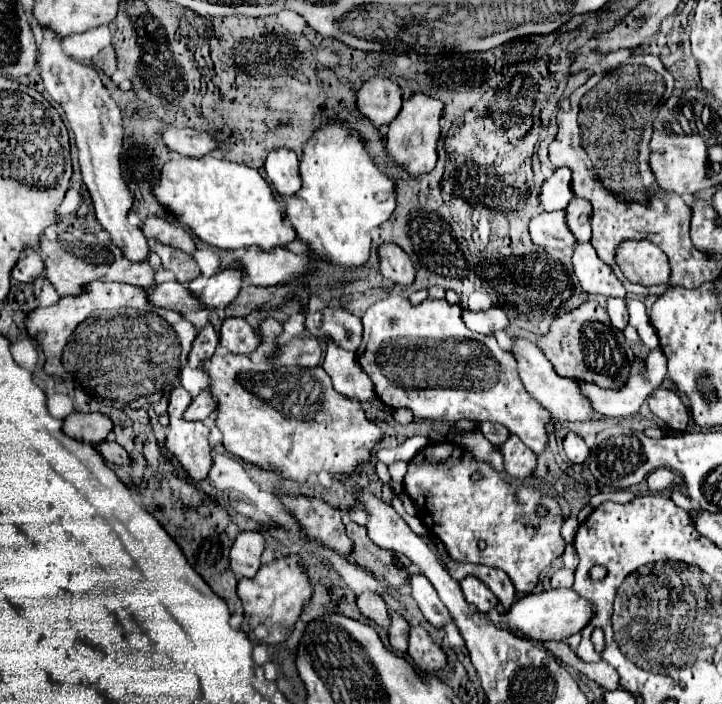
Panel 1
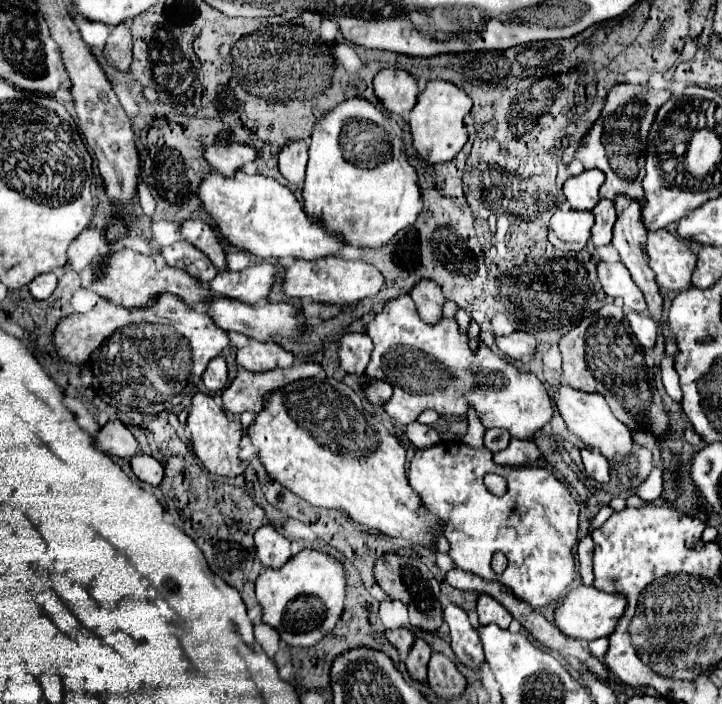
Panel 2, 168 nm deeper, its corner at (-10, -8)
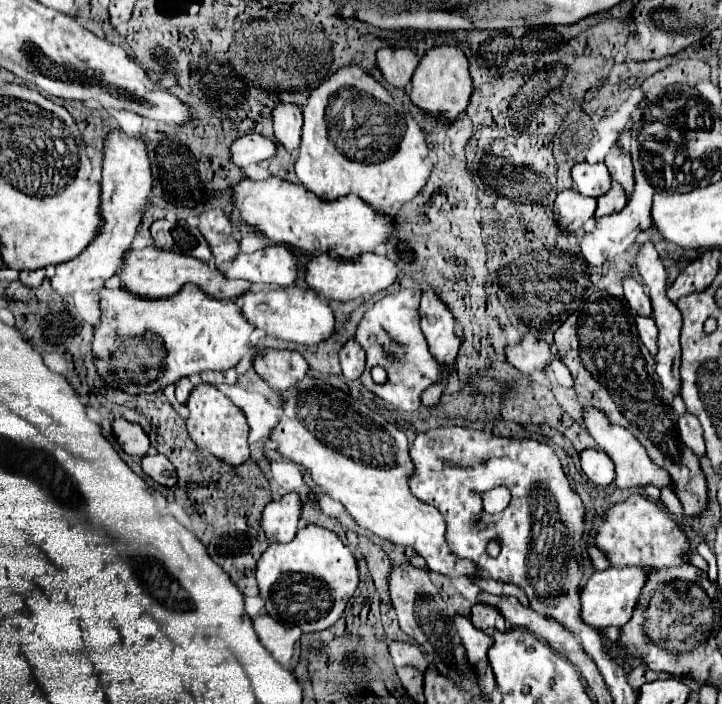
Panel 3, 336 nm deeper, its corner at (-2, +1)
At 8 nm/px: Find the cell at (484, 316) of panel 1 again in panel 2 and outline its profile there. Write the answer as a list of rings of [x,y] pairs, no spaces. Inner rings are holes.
[[[514,332],[510,336],[496,338],[496,344],[512,360],[526,360],[526,358],[530,358],[532,354],[536,354],[536,346],[538,346],[534,336],[526,334],[526,332]]]

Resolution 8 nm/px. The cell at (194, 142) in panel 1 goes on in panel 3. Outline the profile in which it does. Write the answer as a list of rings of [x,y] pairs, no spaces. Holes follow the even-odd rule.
[[[242,135],[230,145],[230,159],[234,165],[244,167],[250,163],[258,163],[262,159],[270,159],[274,155],[274,149],[276,145],[264,135]]]

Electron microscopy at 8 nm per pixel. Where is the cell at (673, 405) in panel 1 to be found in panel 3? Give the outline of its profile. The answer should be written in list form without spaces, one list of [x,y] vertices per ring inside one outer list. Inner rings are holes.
[[[684,413],[684,415],[678,417],[678,429],[680,429],[680,439],[682,439],[698,457],[704,455],[702,427],[698,419],[690,413]]]

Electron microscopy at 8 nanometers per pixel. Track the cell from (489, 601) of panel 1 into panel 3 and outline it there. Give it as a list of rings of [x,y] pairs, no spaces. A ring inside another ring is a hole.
[[[476,603],[472,607],[472,615],[470,615],[472,623],[486,631],[486,629],[498,629],[498,631],[504,631],[504,617],[500,615],[500,611],[496,611],[496,607],[488,607],[486,603]]]

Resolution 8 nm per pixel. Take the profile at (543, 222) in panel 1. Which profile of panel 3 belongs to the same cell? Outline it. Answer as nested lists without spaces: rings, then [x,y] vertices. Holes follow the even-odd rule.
[[[572,189],[558,193],[554,203],[556,223],[564,233],[574,233],[582,229],[582,225],[594,215],[596,199],[584,197]]]

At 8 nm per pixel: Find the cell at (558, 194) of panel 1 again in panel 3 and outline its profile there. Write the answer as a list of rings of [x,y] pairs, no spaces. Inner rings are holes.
[[[576,163],[572,167],[572,183],[574,189],[586,197],[600,197],[612,187],[612,179],[604,163]]]

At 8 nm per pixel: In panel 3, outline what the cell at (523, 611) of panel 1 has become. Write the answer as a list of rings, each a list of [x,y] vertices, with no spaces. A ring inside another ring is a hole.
[[[610,567],[606,571],[596,571],[592,579],[588,579],[588,583],[580,589],[582,621],[596,629],[604,629],[608,625],[614,625],[614,627],[626,625],[628,619],[632,617],[634,605],[638,601],[638,595],[646,577],[648,577],[648,569],[642,569],[642,567],[618,567],[618,569]]]

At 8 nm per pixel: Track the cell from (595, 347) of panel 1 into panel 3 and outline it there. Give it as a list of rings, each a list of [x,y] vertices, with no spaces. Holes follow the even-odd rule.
[[[608,289],[590,295],[584,305],[558,327],[554,345],[558,347],[560,361],[572,373],[580,403],[598,407],[606,413],[610,423],[626,427],[648,451],[650,459],[670,475],[672,491],[680,499],[684,515],[700,515],[706,507],[706,479],[694,451],[680,441],[676,415],[670,407],[672,395],[664,391],[654,371],[654,359],[644,343],[640,343],[634,313],[628,309],[620,291]],[[602,297],[608,301],[604,307]]]

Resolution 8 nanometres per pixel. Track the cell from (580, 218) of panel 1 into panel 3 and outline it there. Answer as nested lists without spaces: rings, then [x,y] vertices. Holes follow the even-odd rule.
[[[616,183],[604,197],[598,197],[598,207],[596,207],[596,213],[594,217],[600,219],[604,215],[612,215],[612,213],[618,213],[622,211],[622,207],[626,205],[626,195],[624,195],[624,189]]]

